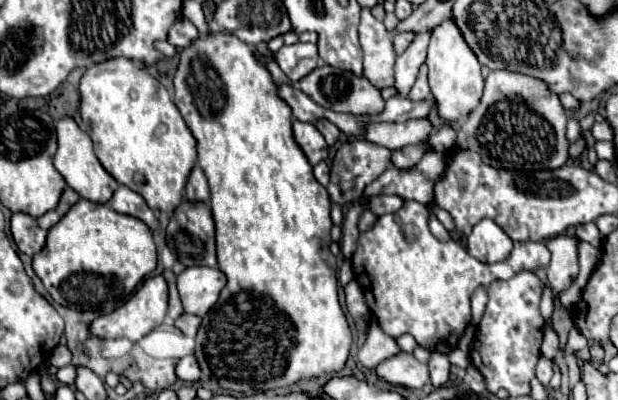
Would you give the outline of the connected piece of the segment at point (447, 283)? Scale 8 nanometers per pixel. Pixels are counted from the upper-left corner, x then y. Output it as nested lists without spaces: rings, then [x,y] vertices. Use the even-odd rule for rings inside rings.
[[[404,202],[398,212],[378,216],[376,224],[370,230],[360,232],[356,252],[352,256],[352,270],[356,282],[364,290],[370,312],[388,336],[398,338],[402,334],[412,334],[420,346],[428,346],[430,350],[440,350],[448,354],[456,348],[458,338],[470,324],[470,296],[474,294],[474,290],[478,286],[488,286],[498,278],[508,280],[520,270],[536,270],[540,266],[548,266],[550,250],[544,242],[514,242],[514,250],[504,262],[484,264],[470,256],[458,242],[436,240],[428,228],[428,218],[428,206],[420,202]]]

